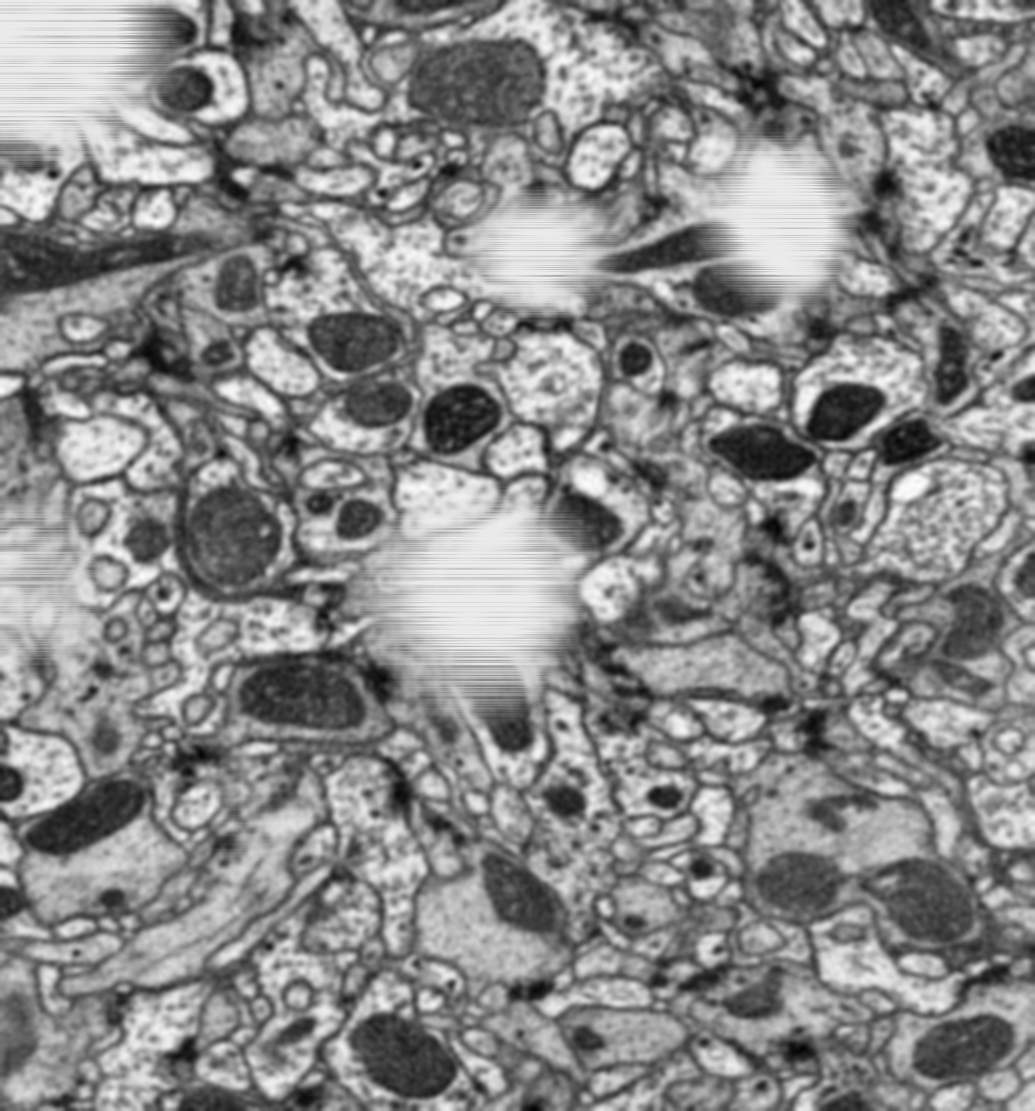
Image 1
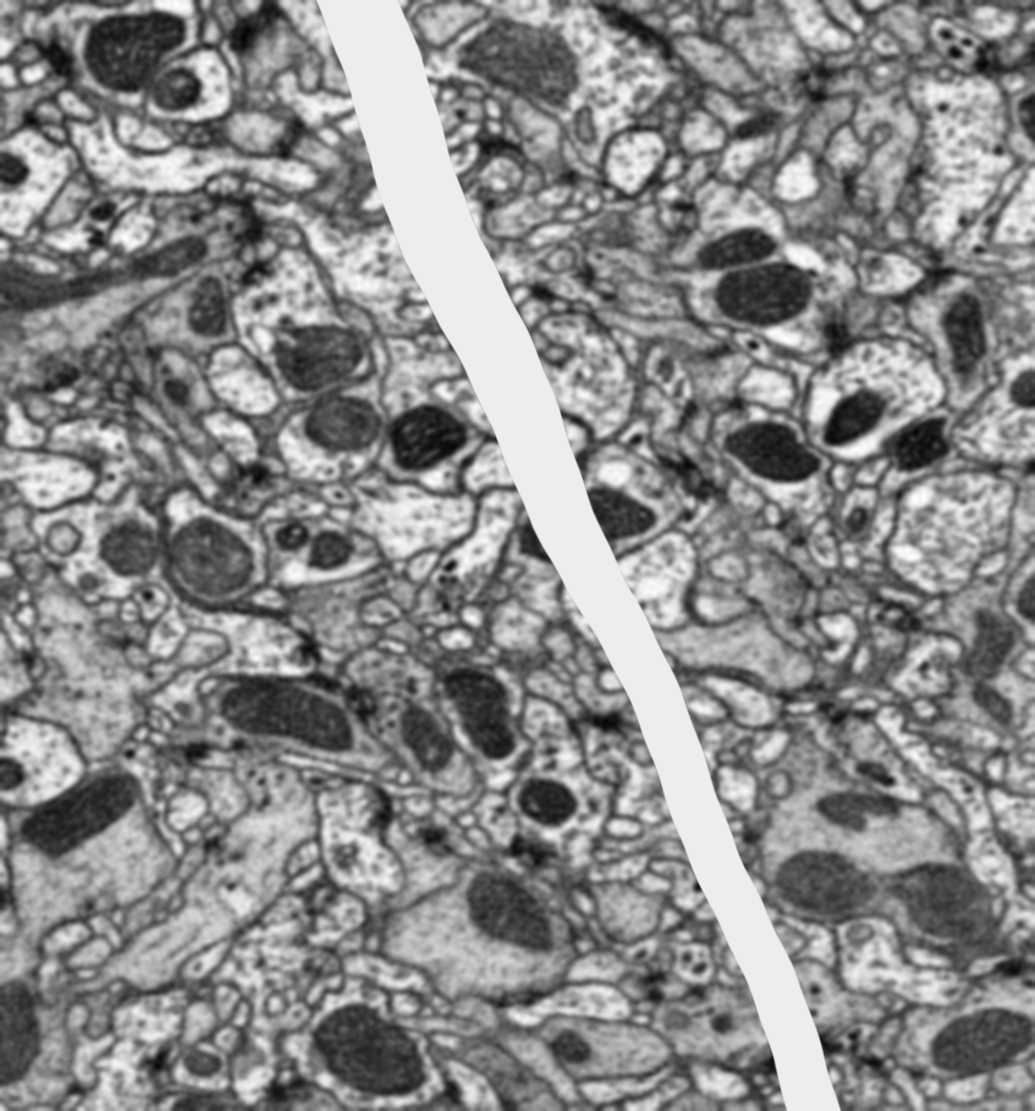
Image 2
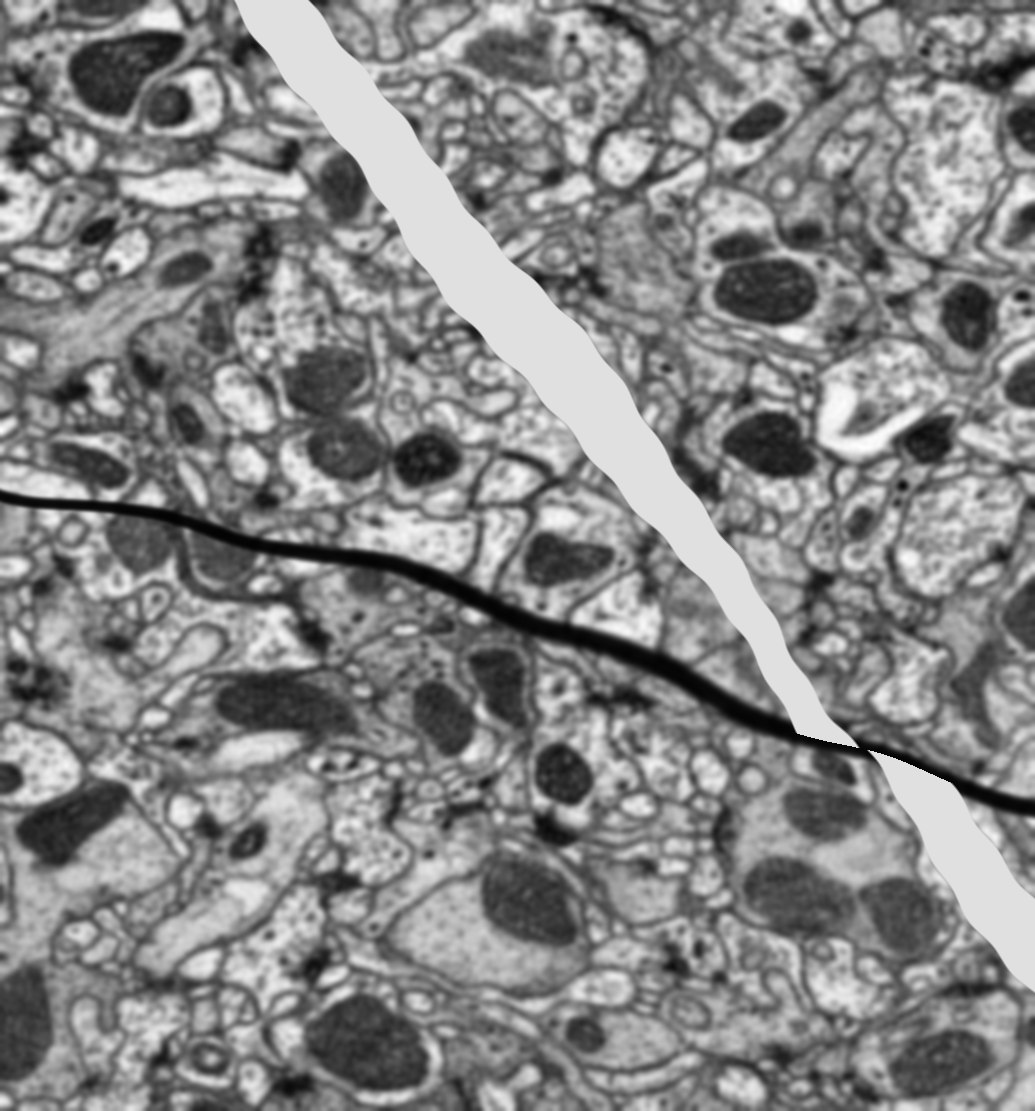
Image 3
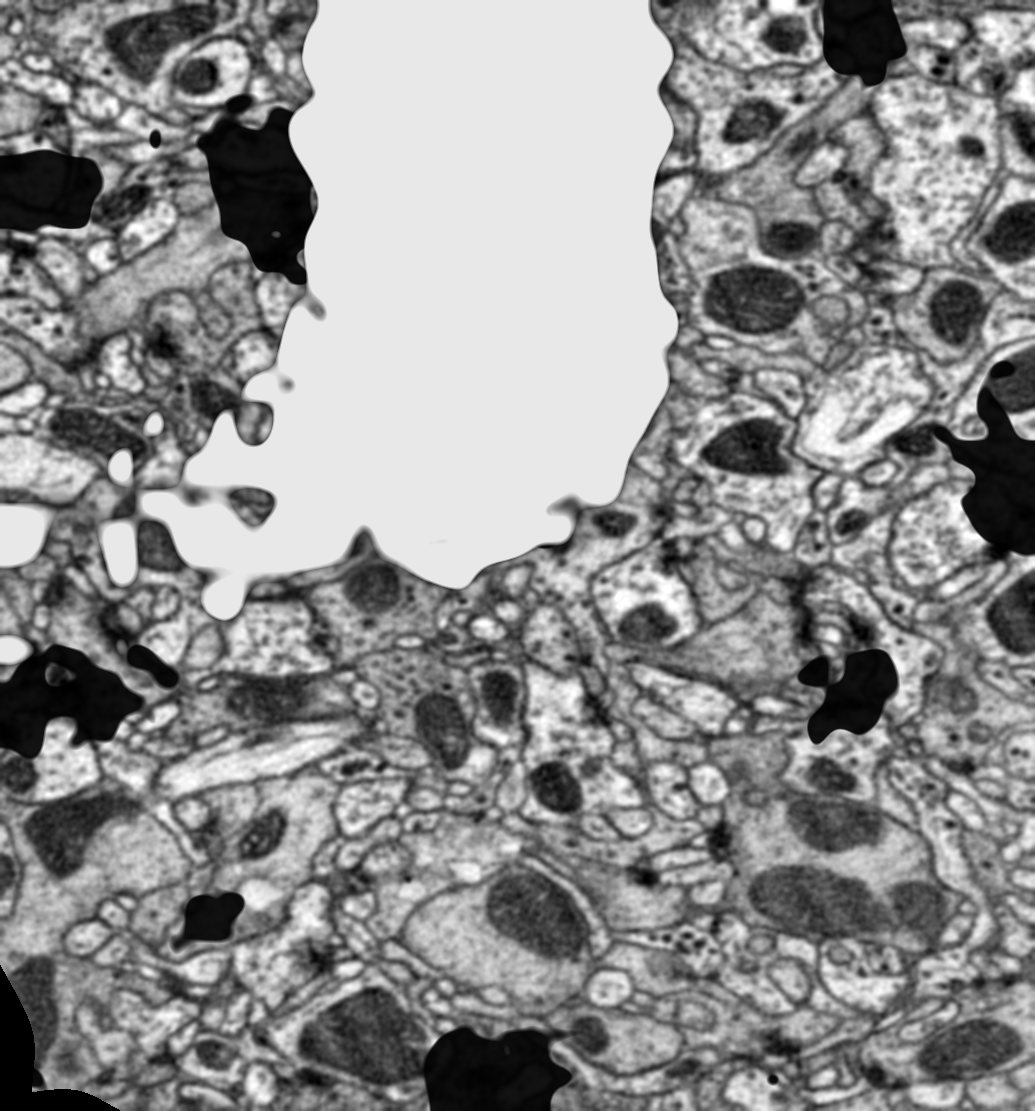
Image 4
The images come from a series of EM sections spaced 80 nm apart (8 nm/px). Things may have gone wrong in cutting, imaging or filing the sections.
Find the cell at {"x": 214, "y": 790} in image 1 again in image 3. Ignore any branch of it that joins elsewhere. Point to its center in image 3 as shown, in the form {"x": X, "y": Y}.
{"x": 184, "y": 810}

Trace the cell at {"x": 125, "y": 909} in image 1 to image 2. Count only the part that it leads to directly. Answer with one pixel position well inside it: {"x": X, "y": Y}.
{"x": 93, "y": 850}

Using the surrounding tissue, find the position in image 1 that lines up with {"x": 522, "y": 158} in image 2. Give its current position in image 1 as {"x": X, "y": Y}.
{"x": 481, "y": 179}

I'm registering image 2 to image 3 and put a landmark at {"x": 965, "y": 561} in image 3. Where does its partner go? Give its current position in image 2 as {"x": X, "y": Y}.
{"x": 962, "y": 558}

